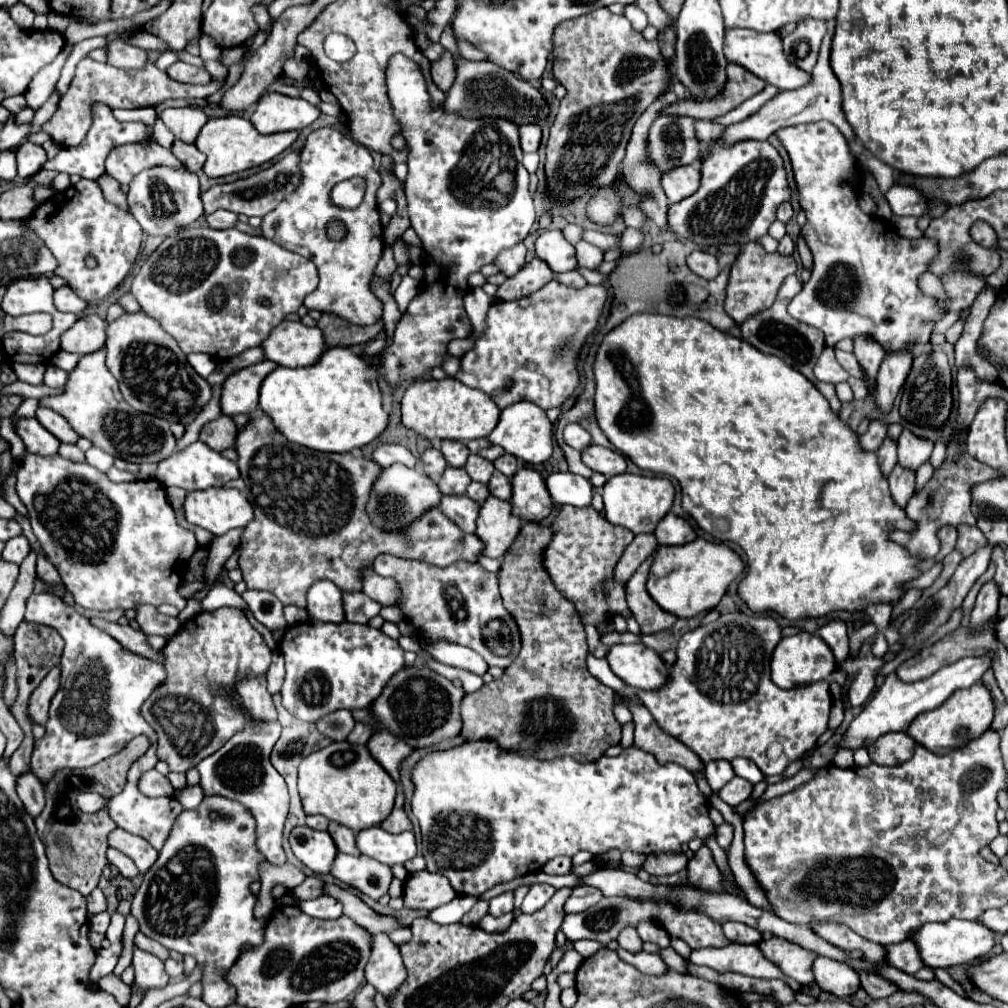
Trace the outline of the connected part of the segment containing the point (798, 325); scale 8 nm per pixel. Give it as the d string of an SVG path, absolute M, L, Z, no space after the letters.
M795 274L786 277L778 290L776 302L774 302L768 310L750 316L750 318L740 326L742 338L744 338L746 342L750 342L754 348L758 348L760 352L764 352L764 354L774 354L774 356L782 358L788 366L792 366L792 368L796 368L800 374L804 374L804 376L826 396L826 400L830 402L832 410L838 412L838 410L840 410L840 400L836 398L834 384L820 382L820 380L812 374L814 362L816 362L816 358L818 358L818 356L822 354L822 350L824 350L824 334L818 332L814 326L806 326L806 324L802 324L802 322L790 318L790 314L786 312L790 300L792 300L801 289L802 283Z

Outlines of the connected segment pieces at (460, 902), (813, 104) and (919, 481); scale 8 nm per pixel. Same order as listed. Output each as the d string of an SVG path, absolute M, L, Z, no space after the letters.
M458 896L452 902L434 908L428 912L428 918L438 922L438 924L452 924L452 922L460 922L462 916L476 904L476 898L472 896Z
M828 32L826 38L822 40L820 46L820 56L818 62L812 70L810 82L798 90L784 90L778 92L772 100L768 100L754 116L750 116L748 120L740 122L740 124L732 124L726 128L722 140L732 144L738 140L766 140L770 134L778 132L782 126L790 126L790 124L802 124L802 122L818 122L818 120L826 120L834 126L838 126L838 130L842 132L842 136L848 140L850 146L850 154L854 154L854 158L864 150L862 144L856 140L850 124L844 118L844 112L840 108L840 82L836 80L832 68L830 68L830 48L832 48L832 34Z
M928 460L928 462L924 462L924 464L916 470L916 490L918 490L918 488L922 488L922 486L926 484L926 480L930 480L932 472L934 472L934 468L932 468L930 460Z

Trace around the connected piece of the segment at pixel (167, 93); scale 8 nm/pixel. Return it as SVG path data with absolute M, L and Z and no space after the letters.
M148 52L148 66L142 70L122 70L114 68L110 64L94 62L92 58L82 58L76 68L76 76L70 82L68 92L60 98L58 110L52 114L52 118L42 126L42 130L58 144L62 146L77 146L84 140L92 124L92 105L94 102L106 102L110 108L142 108L152 106L156 102L164 102L170 98L206 98L220 90L220 82L212 80L206 86L192 86L192 84L180 84L172 78L168 78L166 72L158 70L154 66L156 58L160 54Z

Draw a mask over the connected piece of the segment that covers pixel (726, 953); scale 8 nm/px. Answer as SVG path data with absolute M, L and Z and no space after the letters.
M730 944L726 948L704 948L704 950L692 950L690 962L698 966L708 966L716 972L740 972L746 976L758 976L758 978L782 978L795 992L802 989L794 979L782 974L772 962L768 962L756 944L750 946L738 946Z

